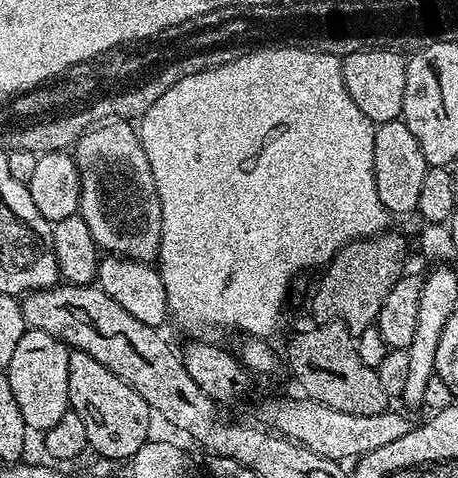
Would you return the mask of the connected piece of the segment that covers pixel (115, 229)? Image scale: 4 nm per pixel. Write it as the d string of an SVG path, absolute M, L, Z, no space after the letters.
M130 125L104 126L103 128L91 127L89 131L78 137L75 144L75 158L77 169L81 172L81 206L79 213L83 221L87 221L87 227L91 229L91 237L95 237L98 248L102 252L111 255L120 255L122 259L137 259L141 263L152 264L161 253L161 234L163 233L163 209L159 205L159 189L155 189L155 173L151 173L151 161L147 161L147 153L143 153L141 137L132 132Z

